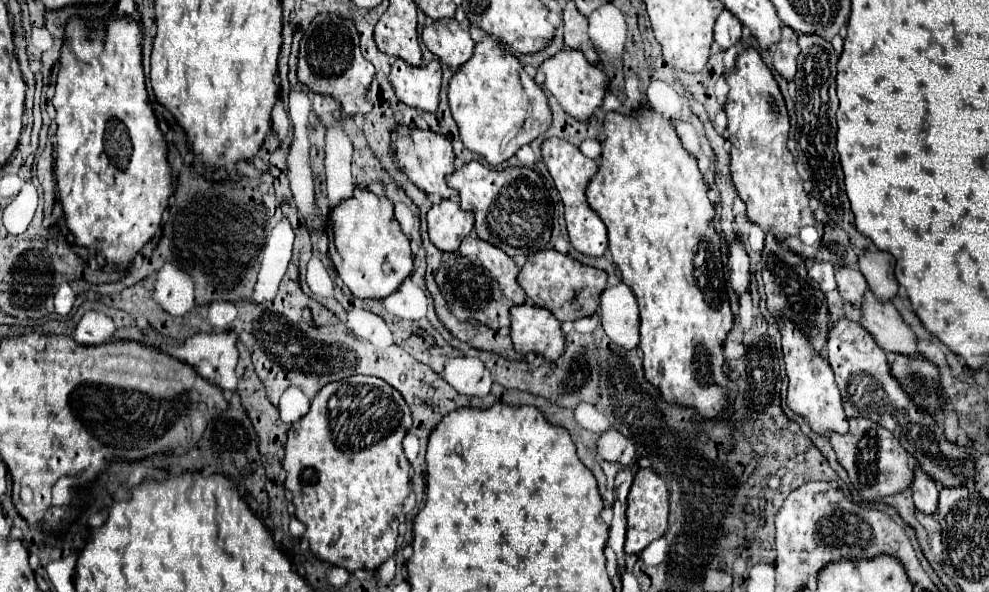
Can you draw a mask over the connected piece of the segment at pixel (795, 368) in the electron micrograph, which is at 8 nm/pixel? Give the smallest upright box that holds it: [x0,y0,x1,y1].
[780,319,848,435]

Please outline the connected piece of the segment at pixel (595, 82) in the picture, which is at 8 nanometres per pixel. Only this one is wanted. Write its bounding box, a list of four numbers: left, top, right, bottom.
[540,49,610,123]

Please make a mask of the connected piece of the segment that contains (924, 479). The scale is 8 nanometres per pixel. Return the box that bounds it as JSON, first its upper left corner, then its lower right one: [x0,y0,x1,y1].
[912,467,938,515]

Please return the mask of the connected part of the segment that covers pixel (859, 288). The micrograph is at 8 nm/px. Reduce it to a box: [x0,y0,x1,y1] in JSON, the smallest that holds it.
[836,267,868,307]

